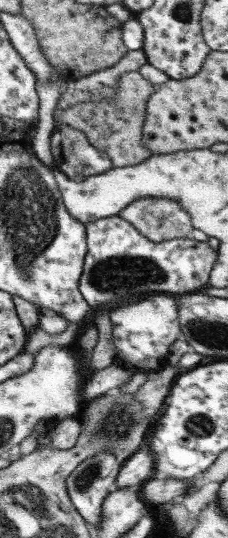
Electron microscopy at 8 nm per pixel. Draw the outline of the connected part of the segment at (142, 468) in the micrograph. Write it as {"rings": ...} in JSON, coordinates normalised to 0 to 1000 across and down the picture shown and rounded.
{"rings":[[[632,823],[548,857],[518,875],[500,907],[610,905],[654,892],[675,877],[675,846]]]}

